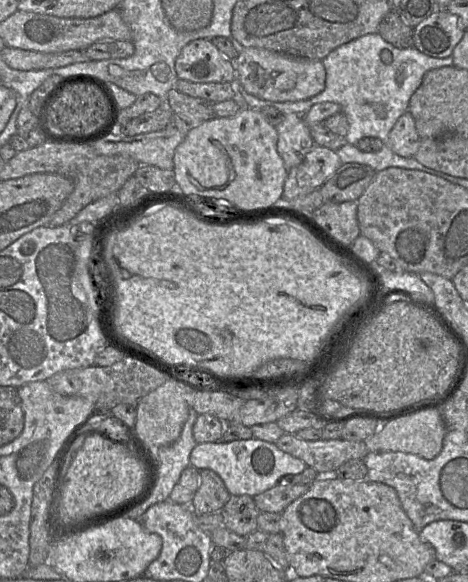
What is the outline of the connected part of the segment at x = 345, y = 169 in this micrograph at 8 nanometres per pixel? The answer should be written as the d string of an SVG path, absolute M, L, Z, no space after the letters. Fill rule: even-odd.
M342 164L319 189L323 203L357 201L375 174L376 172L367 165Z

